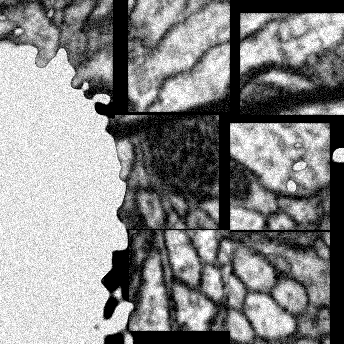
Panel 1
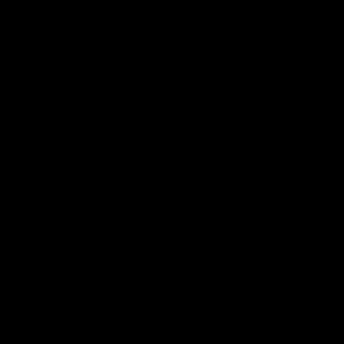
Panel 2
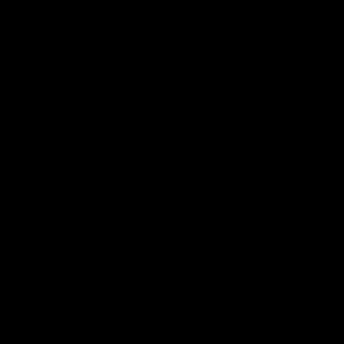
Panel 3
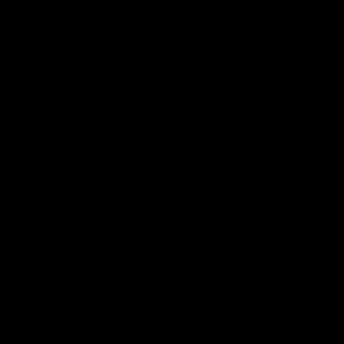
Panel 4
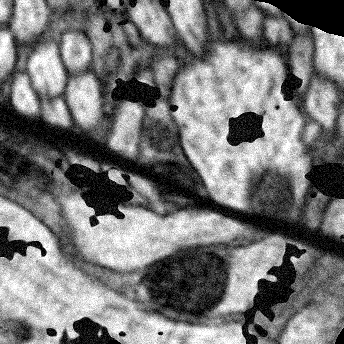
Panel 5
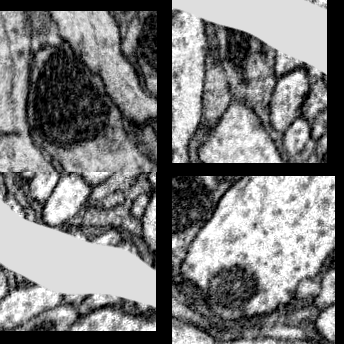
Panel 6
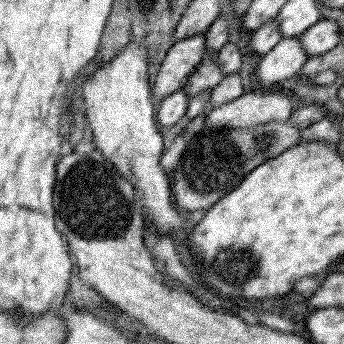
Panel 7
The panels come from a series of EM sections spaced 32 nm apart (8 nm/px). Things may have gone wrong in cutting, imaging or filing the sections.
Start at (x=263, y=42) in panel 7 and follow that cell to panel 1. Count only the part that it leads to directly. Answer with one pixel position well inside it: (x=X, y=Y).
(x=230, y=289)

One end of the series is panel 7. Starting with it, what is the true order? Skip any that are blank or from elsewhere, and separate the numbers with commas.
7, 6, 5, 1

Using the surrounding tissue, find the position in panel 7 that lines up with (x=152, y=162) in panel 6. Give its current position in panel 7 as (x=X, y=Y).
(x=164, y=275)

